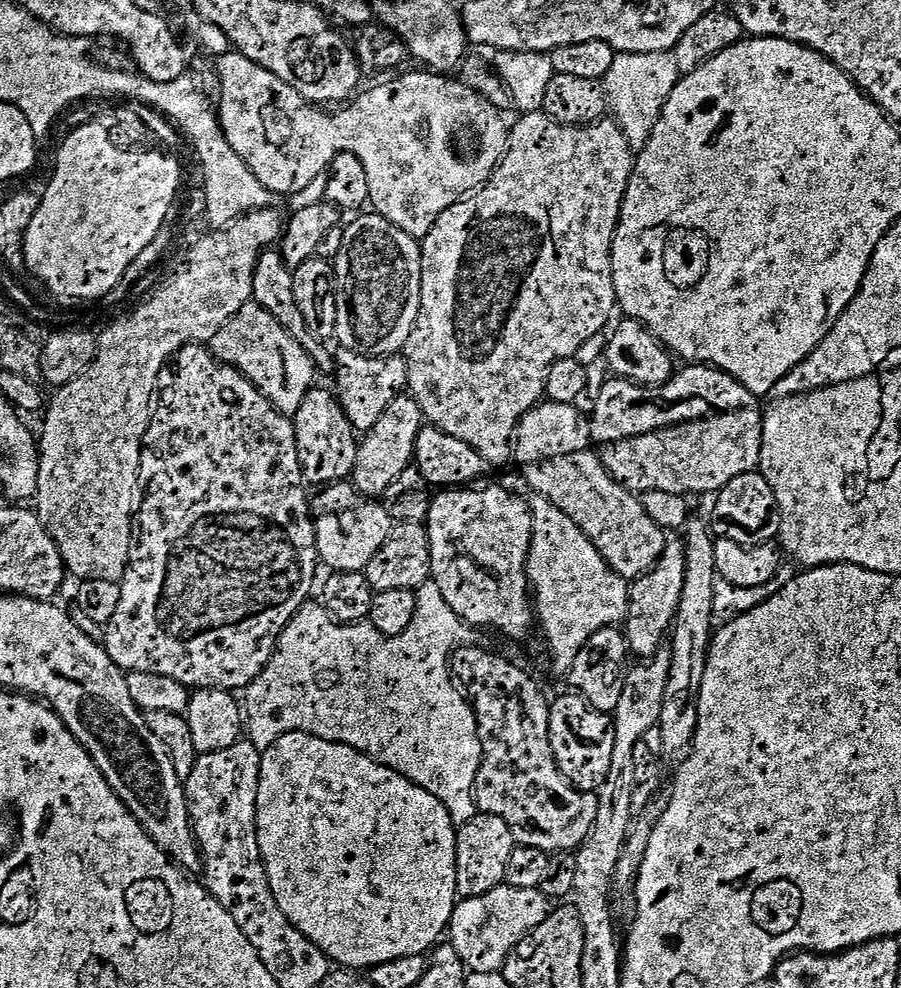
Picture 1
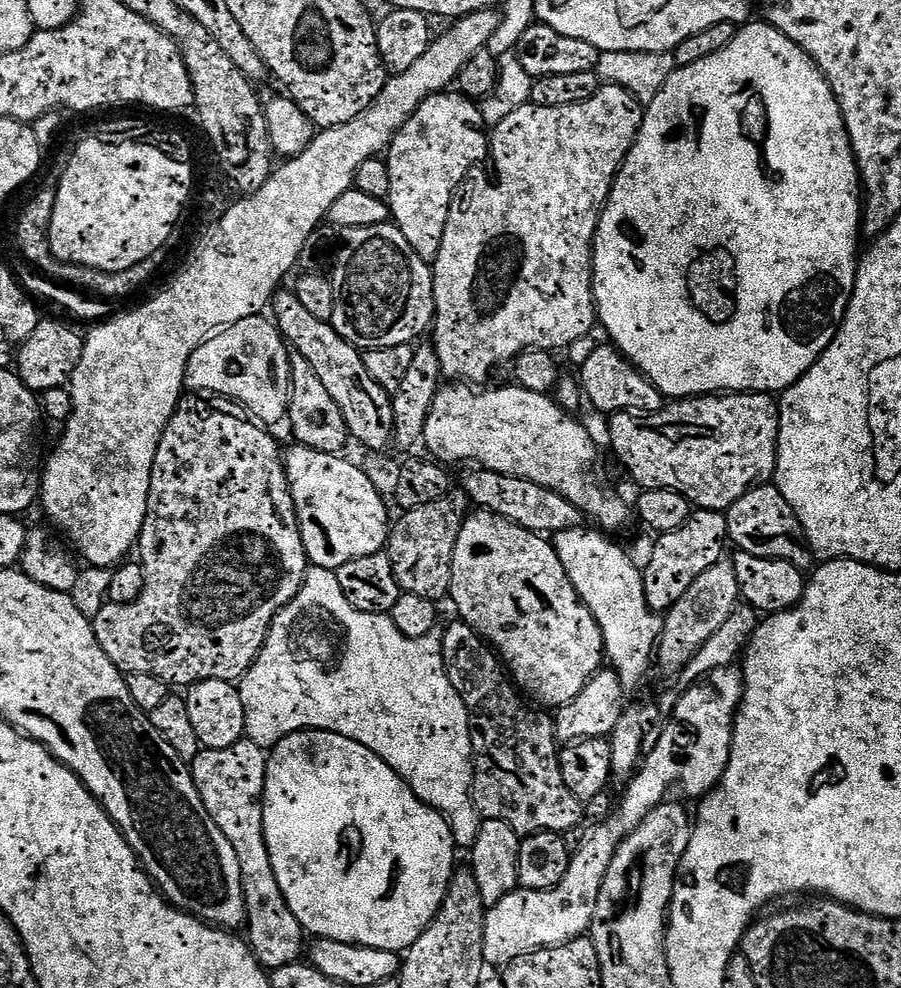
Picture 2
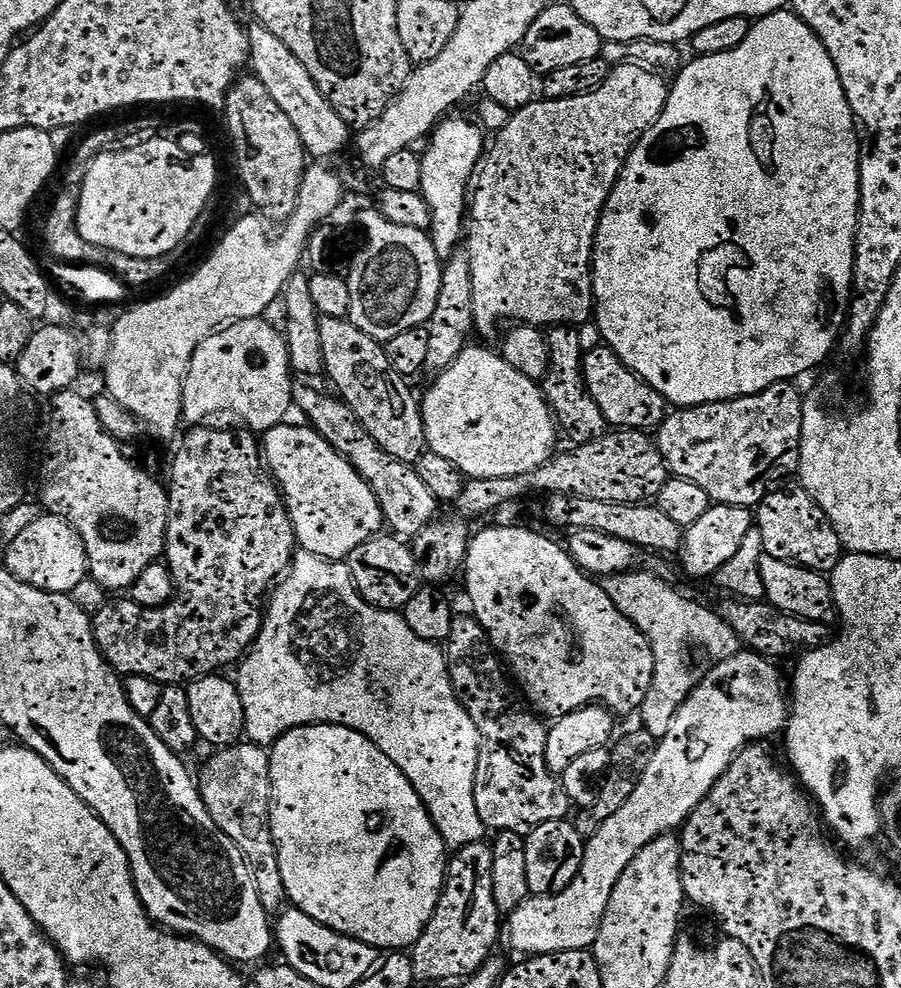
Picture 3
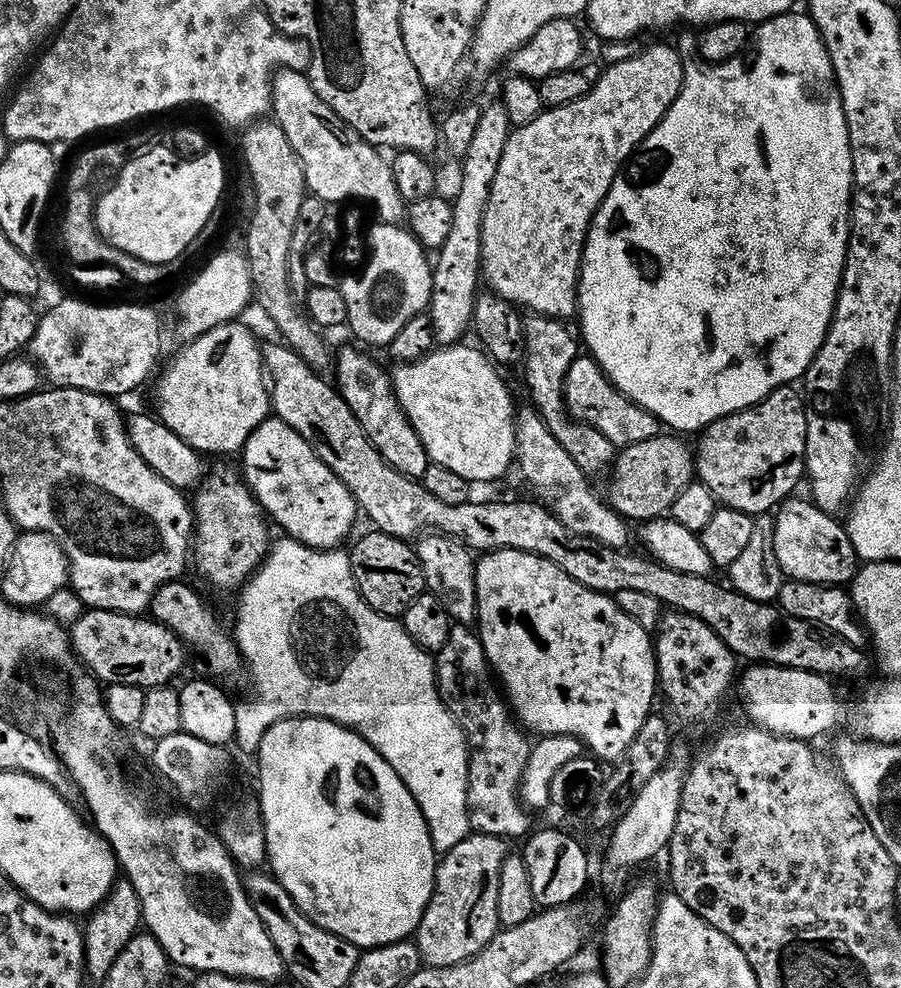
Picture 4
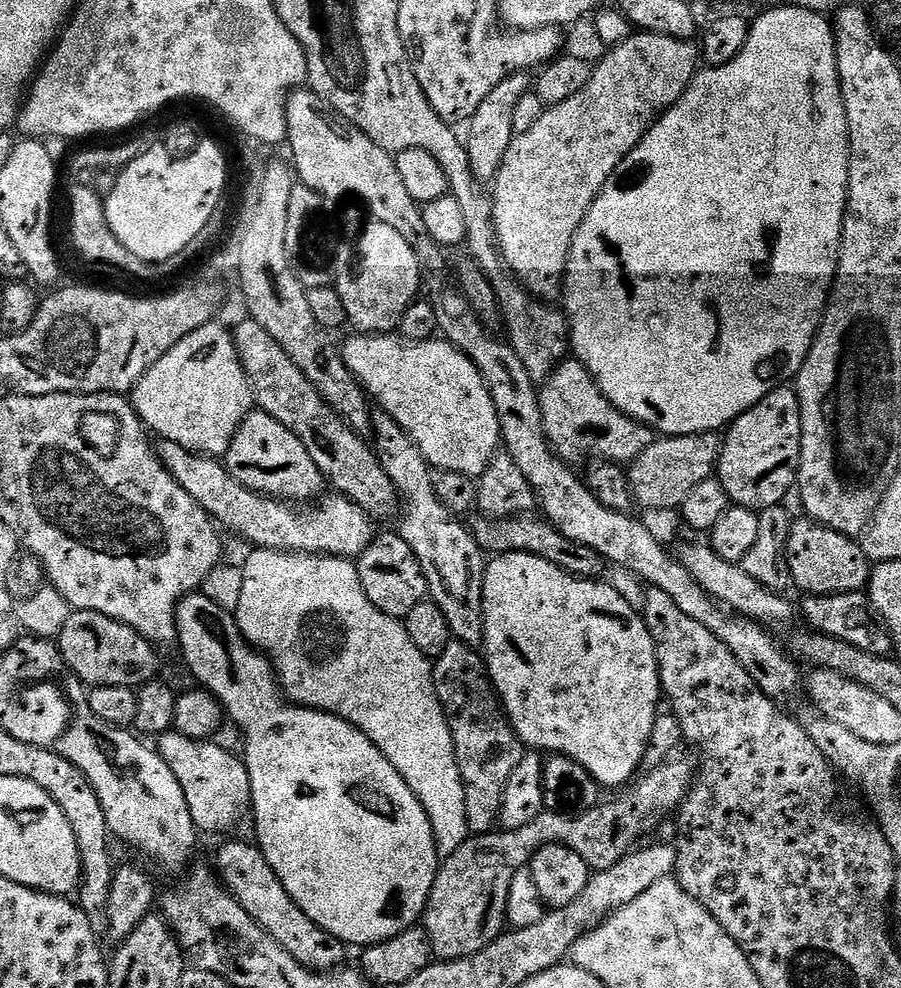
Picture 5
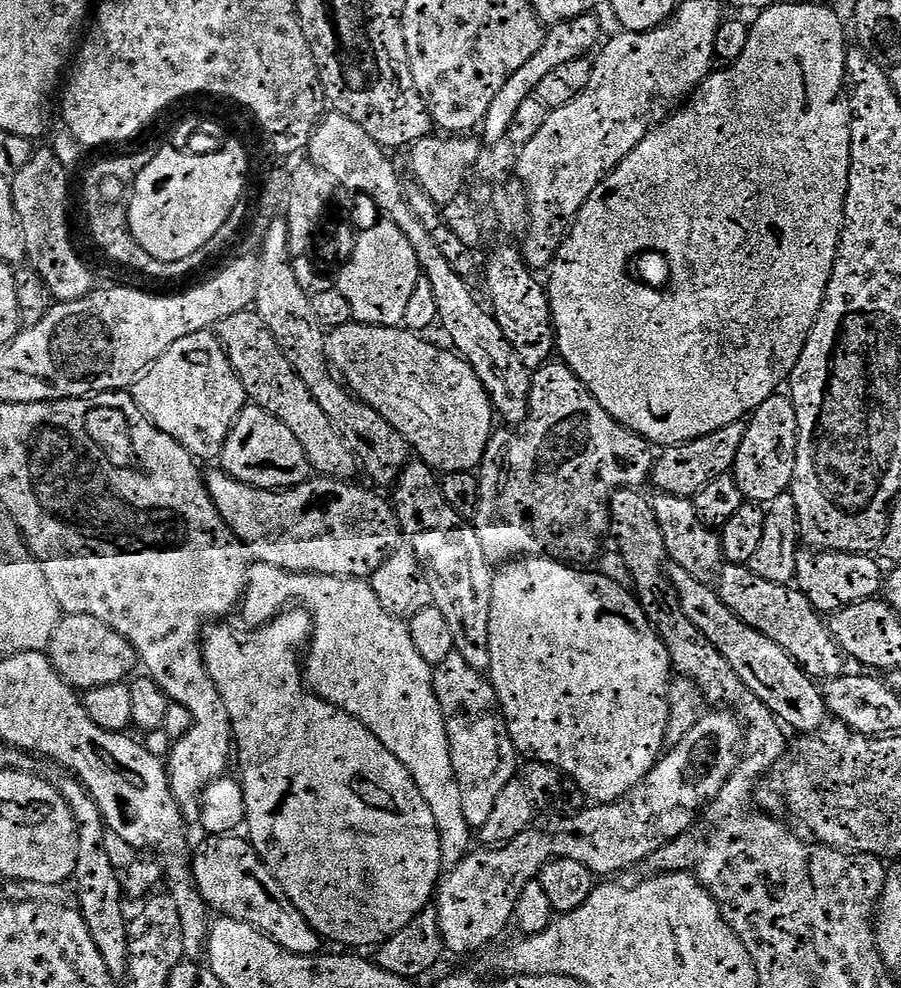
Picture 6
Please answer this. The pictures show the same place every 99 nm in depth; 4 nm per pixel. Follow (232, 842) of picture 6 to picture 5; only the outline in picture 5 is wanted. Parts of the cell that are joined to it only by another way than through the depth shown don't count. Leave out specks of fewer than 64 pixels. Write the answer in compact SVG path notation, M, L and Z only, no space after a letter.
M232 840L229 844L222 845L214 868L224 887L240 903L242 910L246 910L246 914L250 914L250 918L254 918L254 922L258 922L264 932L269 932L274 942L278 942L278 946L282 946L282 950L286 950L286 954L290 954L294 962L306 966L311 972L330 972L345 963L344 943L334 938L334 934L319 928L296 905L286 886L282 886L278 874L274 874L270 862L266 862L264 852L255 843Z

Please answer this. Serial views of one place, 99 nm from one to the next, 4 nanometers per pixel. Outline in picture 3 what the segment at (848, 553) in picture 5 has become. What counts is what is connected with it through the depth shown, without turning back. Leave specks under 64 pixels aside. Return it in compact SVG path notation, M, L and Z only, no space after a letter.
M803 487L793 492L769 491L754 512L754 522L762 538L764 556L787 564L798 564L821 574L831 573L838 566L842 555L838 534L824 517L824 511L812 501Z

